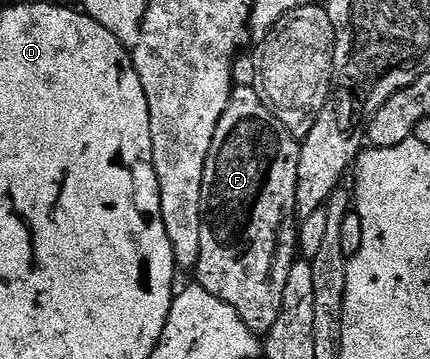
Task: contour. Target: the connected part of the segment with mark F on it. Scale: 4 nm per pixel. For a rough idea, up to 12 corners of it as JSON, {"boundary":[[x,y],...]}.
{"boundary":[[236,86],[205,161],[194,282],[251,333],[297,259],[300,140]]}

